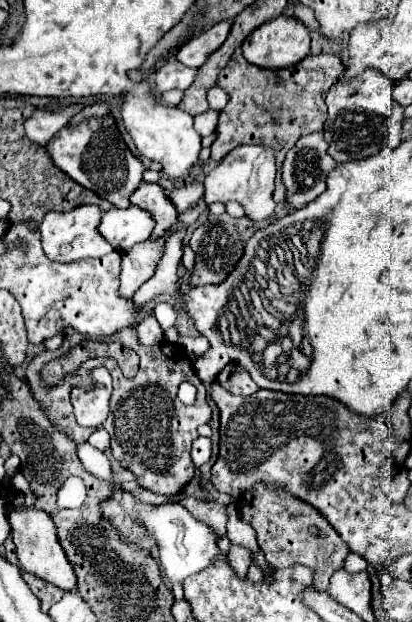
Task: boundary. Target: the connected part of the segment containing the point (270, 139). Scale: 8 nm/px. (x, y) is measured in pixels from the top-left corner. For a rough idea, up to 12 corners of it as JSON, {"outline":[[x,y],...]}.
{"outline":[[236,49],[218,75],[230,95],[212,159],[242,143],[276,151],[322,131],[340,55],[262,69]]}

